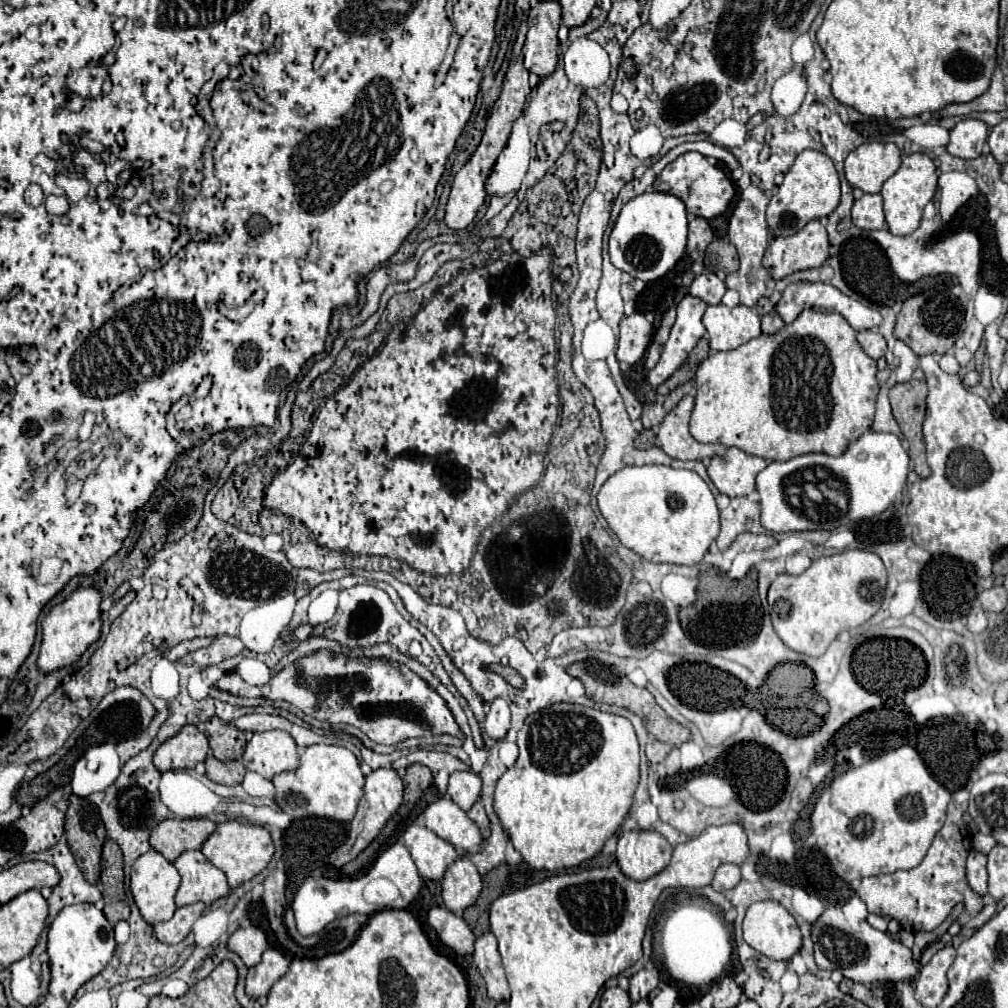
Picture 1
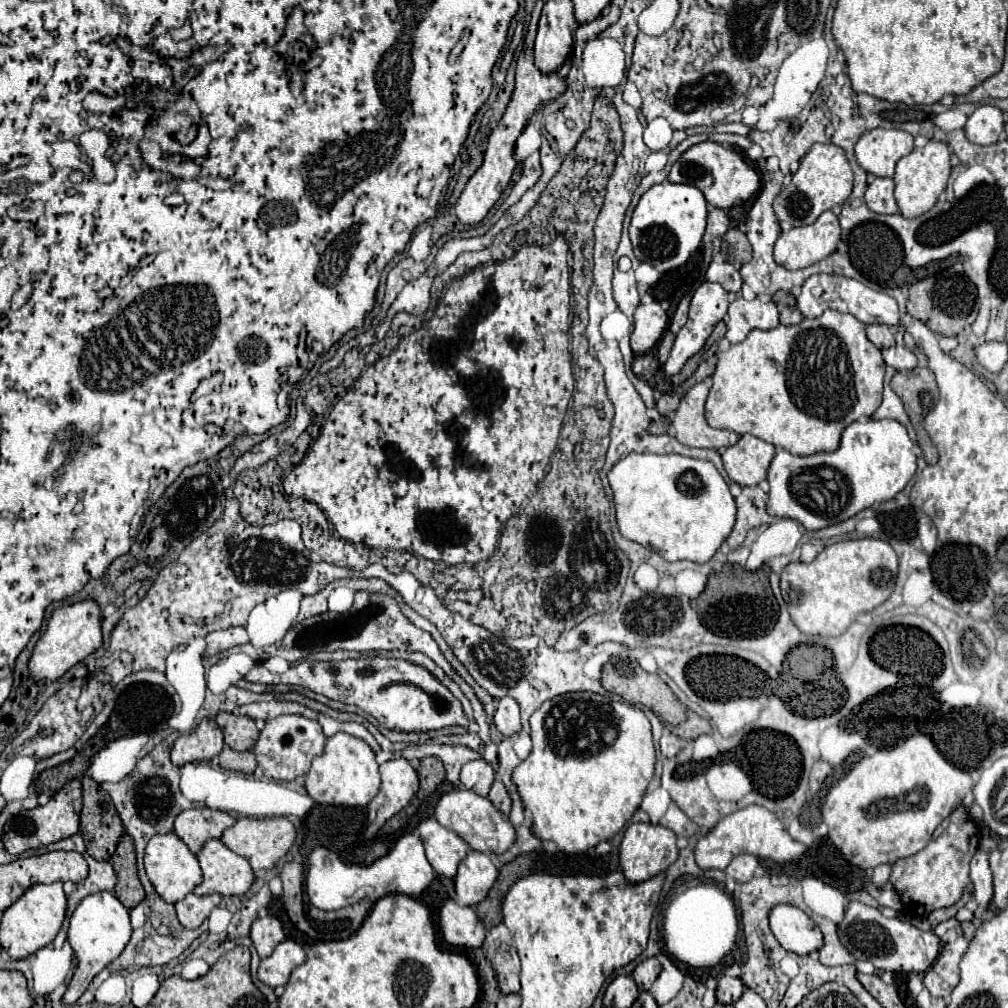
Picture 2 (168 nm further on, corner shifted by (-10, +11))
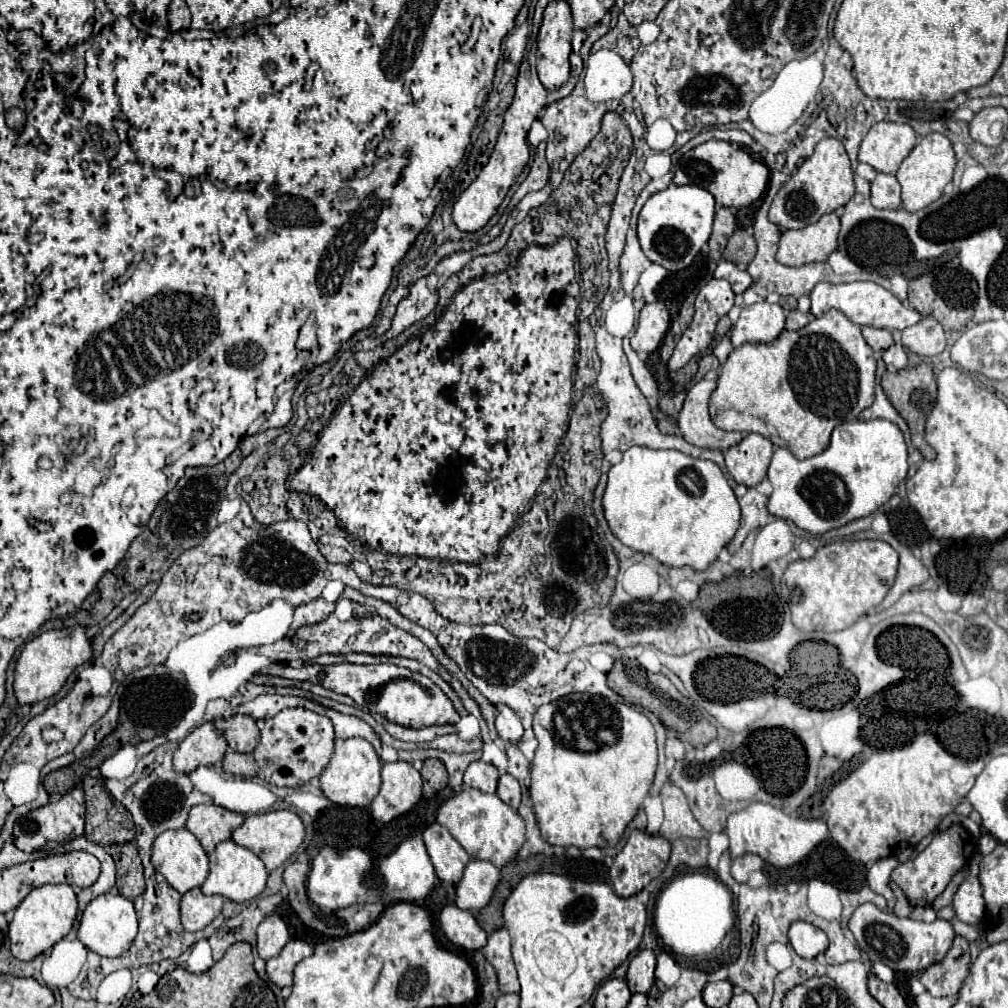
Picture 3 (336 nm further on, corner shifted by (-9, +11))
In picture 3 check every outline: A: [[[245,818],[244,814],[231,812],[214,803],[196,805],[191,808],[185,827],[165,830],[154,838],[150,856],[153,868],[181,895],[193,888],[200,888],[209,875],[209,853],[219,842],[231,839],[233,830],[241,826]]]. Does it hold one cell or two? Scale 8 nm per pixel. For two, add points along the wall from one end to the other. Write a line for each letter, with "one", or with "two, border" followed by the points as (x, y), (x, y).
A: two, border (183, 827), (200, 843), (202, 849), (208, 854)

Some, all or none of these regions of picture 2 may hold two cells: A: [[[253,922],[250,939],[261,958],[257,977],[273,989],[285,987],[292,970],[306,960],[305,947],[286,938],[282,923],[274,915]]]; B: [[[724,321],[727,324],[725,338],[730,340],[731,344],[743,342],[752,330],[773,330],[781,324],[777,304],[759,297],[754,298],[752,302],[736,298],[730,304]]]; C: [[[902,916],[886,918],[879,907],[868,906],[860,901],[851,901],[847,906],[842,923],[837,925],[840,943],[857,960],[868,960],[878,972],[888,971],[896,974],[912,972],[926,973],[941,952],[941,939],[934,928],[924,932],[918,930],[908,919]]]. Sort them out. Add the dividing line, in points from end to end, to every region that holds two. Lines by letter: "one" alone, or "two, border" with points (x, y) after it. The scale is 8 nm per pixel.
A: two, border (286, 939), (270, 955), (261, 959)
B: one
C: one

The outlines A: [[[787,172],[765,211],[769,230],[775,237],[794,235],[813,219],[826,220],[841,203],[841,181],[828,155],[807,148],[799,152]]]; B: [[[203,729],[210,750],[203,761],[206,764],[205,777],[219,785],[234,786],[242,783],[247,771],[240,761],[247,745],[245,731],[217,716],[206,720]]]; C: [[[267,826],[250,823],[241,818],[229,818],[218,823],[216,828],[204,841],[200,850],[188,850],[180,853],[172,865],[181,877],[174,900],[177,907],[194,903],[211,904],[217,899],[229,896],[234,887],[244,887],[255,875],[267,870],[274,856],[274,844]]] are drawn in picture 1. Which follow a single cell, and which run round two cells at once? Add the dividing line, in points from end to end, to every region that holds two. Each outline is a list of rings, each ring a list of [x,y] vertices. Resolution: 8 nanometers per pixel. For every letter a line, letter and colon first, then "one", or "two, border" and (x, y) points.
A: one
B: two, border (210, 753), (220, 760), (239, 760)
C: two, border (201, 850), (225, 876), (230, 890)

